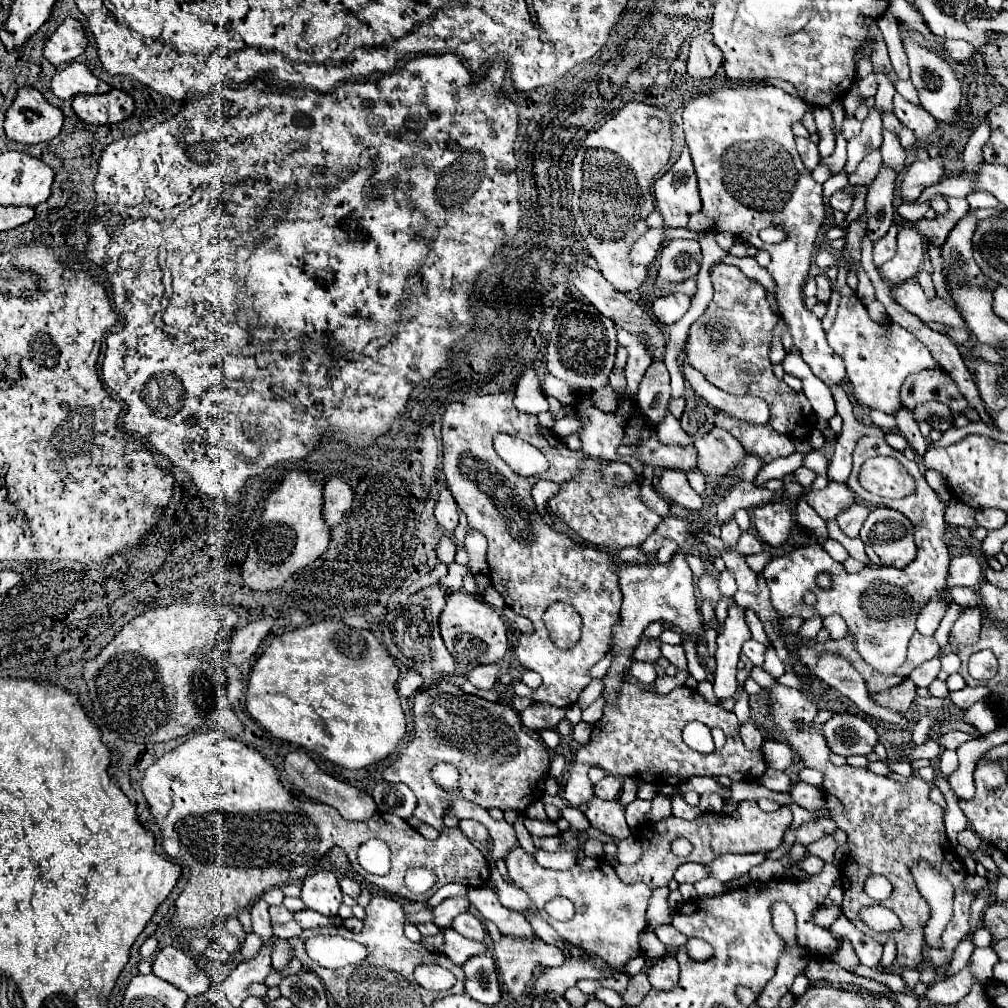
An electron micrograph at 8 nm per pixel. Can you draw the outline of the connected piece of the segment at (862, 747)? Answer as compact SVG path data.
M837 713L823 725L827 745L833 753L851 757L851 755L869 755L877 745L879 737L875 729L857 715Z

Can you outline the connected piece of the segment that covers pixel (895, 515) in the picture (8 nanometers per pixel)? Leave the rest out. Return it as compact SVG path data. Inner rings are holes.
M889 507L873 509L859 537L881 557L883 565L905 567L917 555L913 523L903 513Z

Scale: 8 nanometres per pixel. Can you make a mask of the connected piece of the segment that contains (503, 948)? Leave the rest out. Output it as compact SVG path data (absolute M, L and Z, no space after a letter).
M503 937L493 949L499 969L499 981L511 1005L519 1005L525 999L525 993L529 989L527 985L531 985L533 971L539 965L553 967L566 960L562 950L543 941L529 945L525 941Z

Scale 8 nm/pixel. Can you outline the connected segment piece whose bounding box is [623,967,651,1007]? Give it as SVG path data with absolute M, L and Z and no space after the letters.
M643 967L643 971L635 977L631 977L631 983L627 987L627 991L623 993L623 1001L627 1007L635 1007L643 1001L643 997L647 995L647 991L651 991L651 983L647 979L647 971L649 967Z

